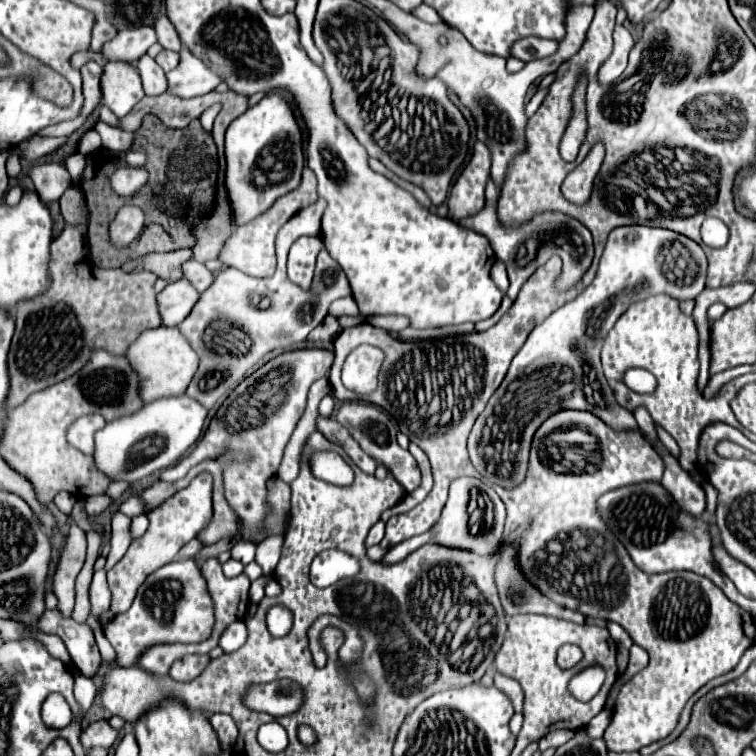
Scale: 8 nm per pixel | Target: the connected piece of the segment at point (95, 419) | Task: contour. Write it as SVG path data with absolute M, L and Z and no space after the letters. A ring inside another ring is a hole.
M86 415L80 417L70 429L68 429L68 441L76 449L80 449L86 455L94 455L94 433L104 427L104 419L100 415Z

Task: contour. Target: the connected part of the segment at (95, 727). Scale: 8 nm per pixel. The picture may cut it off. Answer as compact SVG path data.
M96 721L90 727L86 727L80 735L80 741L84 745L84 749L92 749L96 745L102 747L112 747L118 739L118 731L110 727L108 721Z

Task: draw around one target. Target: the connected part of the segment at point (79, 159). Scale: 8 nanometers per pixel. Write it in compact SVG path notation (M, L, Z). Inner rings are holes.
M74 153L72 157L68 157L66 167L68 167L72 179L78 181L78 179L82 177L82 173L84 173L84 167L86 167L86 155L82 155L82 153Z

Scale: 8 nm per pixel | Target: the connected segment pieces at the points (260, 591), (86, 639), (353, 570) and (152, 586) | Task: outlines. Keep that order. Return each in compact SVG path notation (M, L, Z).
M260 577L260 579L252 581L252 585L250 585L250 599L254 603L258 603L264 597L264 583L266 583L266 577Z
M58 609L46 611L40 619L40 629L44 633L58 635L64 645L68 647L68 653L72 657L72 663L80 673L86 677L94 677L100 667L100 651L96 647L94 635L88 625L76 623L72 617L62 617Z
M322 551L310 569L310 579L318 587L334 585L338 579L354 577L360 571L360 561L344 551Z
M194 559L172 561L142 583L132 607L116 615L104 629L106 639L116 651L118 667L132 667L138 655L154 643L198 643L206 641L214 627L214 601L208 593L206 579Z

